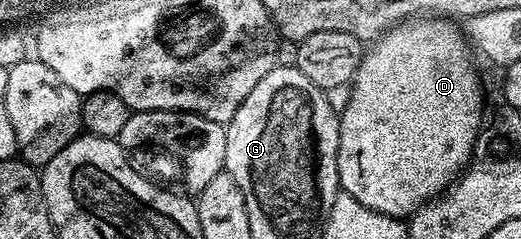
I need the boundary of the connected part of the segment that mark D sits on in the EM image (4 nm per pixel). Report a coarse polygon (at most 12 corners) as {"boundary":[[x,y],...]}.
{"boundary":[[457,23],[354,71],[341,191],[409,218],[471,163],[482,84]]}

